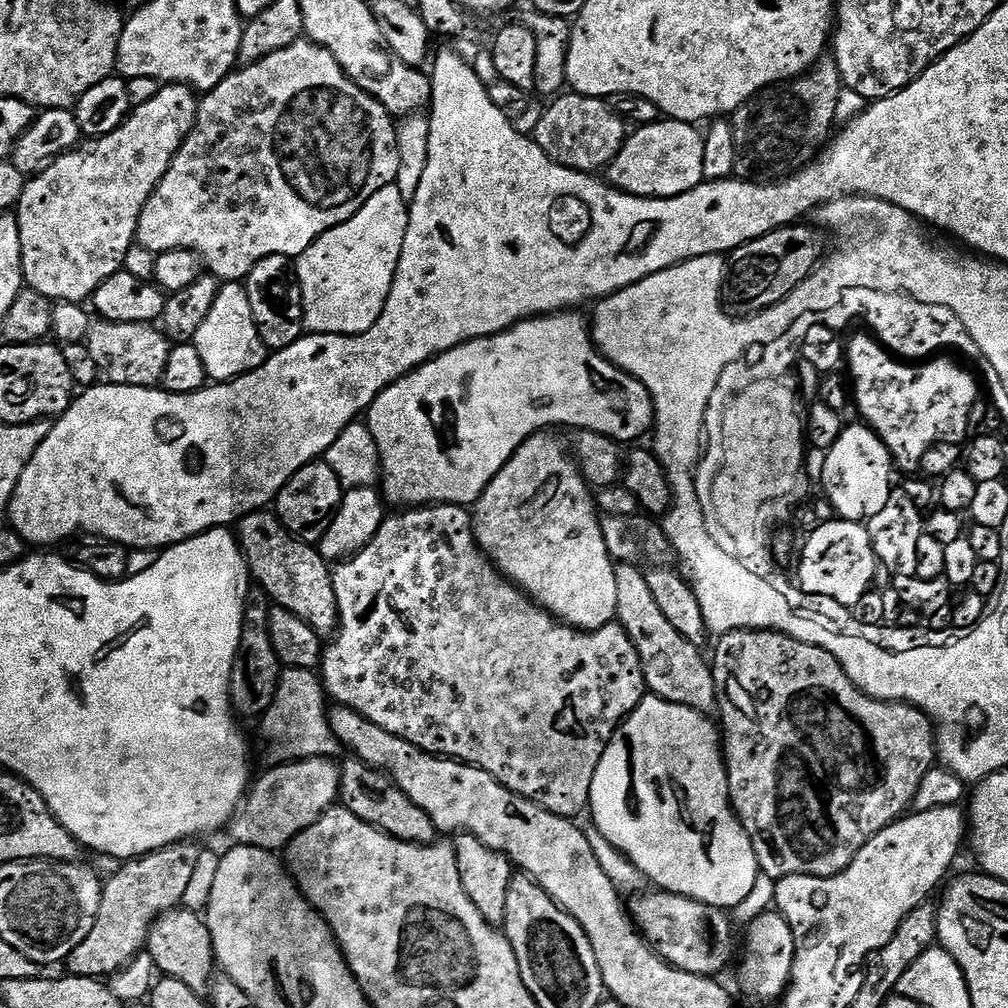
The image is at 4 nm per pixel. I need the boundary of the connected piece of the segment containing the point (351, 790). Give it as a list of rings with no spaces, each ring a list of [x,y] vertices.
[[[348,758],[345,764],[339,765],[340,794],[339,803],[350,814],[362,818],[362,822],[381,828],[395,840],[408,840],[411,844],[431,844],[437,839],[438,830],[434,822],[430,822],[430,814],[422,810],[422,806],[414,806],[414,802],[393,782],[387,772],[379,768],[371,768],[361,760]]]

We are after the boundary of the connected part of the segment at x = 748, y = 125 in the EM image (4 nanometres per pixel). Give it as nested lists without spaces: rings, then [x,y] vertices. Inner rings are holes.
[[[824,58],[804,75],[764,89],[731,113],[739,175],[753,182],[779,182],[807,168],[833,135],[841,91],[835,59]]]

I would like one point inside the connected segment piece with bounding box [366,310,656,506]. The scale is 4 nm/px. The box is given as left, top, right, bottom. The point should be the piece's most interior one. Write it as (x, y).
(444, 431)

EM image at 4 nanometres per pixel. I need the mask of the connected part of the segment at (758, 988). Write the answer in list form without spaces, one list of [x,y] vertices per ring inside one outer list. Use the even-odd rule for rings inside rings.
[[[769,910],[758,915],[748,926],[744,956],[738,968],[741,990],[756,1002],[777,1003],[791,983],[796,939],[783,915]]]

